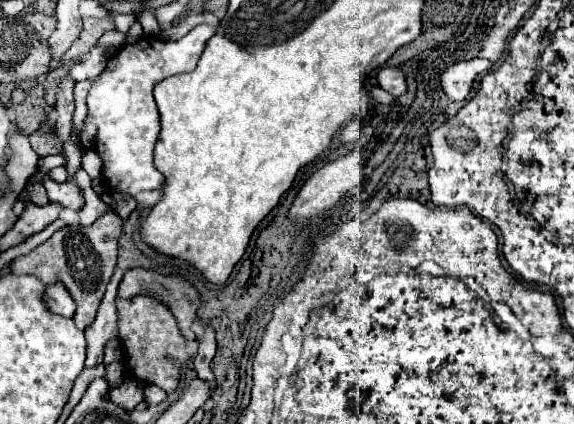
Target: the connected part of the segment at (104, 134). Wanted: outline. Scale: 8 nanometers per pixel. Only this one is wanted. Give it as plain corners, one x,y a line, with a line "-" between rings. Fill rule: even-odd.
198,25
178,41
142,37
136,45
124,45
106,63
106,69
100,73
88,93
88,113
98,125
96,151
104,161
102,175
110,189
136,195
140,191
152,191
164,185
164,175
160,175
152,163
154,145
160,133
160,115
152,89
166,77
190,73
196,67
206,41
214,33
214,25

